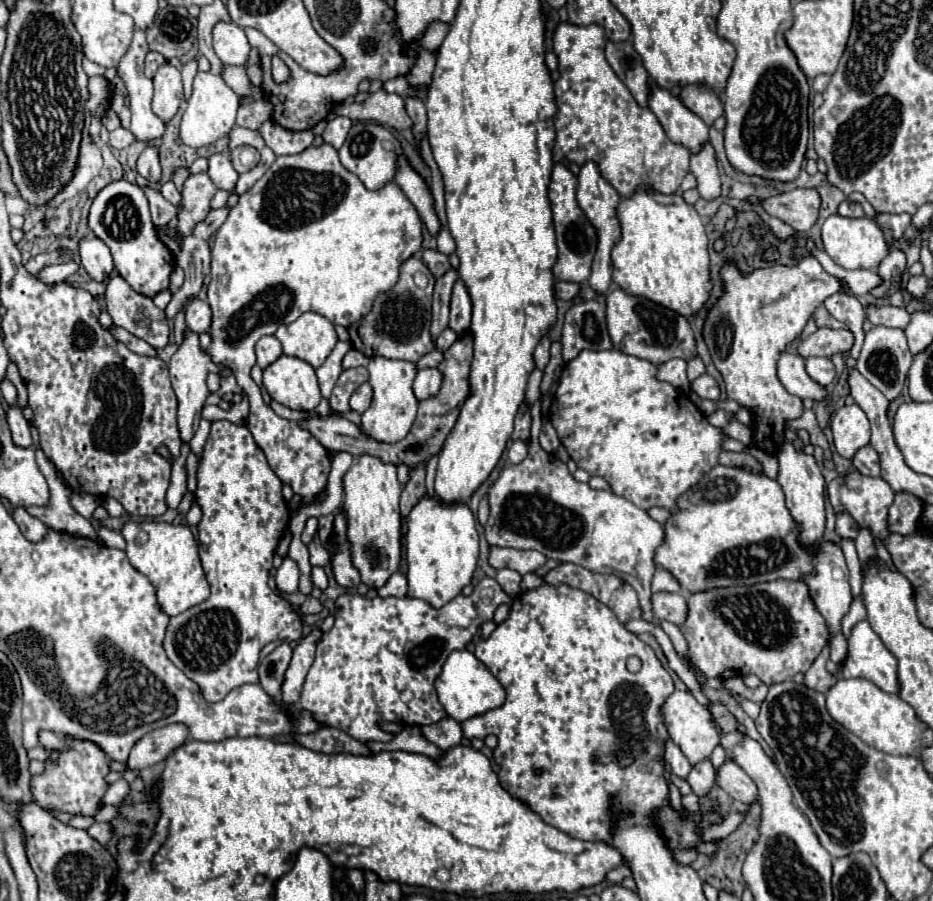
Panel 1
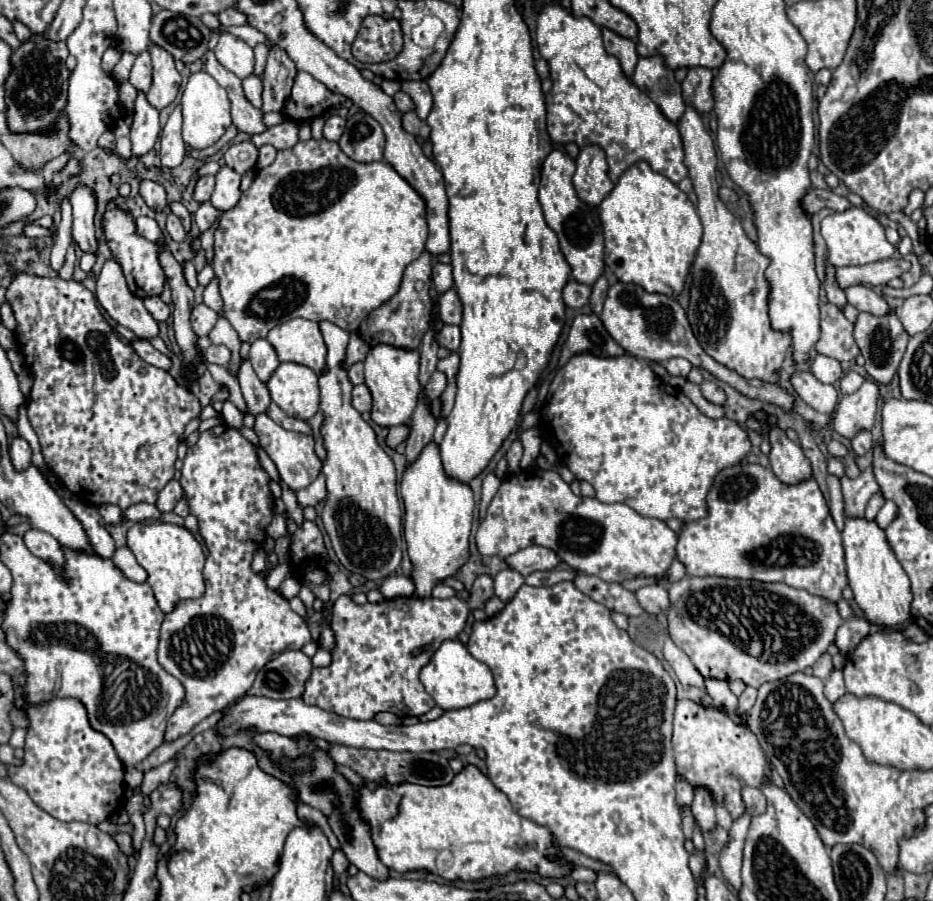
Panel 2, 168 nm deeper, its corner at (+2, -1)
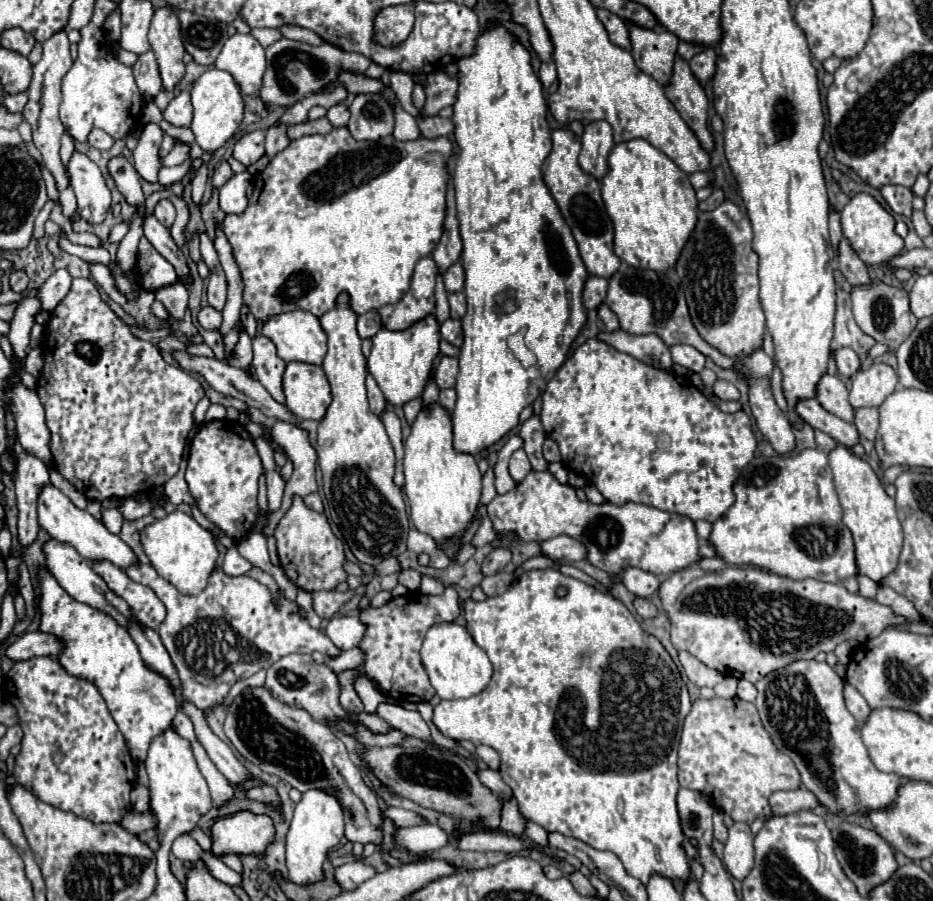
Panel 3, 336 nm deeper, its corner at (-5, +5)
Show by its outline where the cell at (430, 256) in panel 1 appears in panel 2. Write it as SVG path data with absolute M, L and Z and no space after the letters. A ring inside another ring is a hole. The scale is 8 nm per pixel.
M435 264L433 266L433 282L439 294L449 290L453 286L453 272L449 264Z

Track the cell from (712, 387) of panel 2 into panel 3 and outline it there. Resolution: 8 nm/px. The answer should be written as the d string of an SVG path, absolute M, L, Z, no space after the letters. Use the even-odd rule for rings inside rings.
M716 380L714 382L714 394L720 398L720 400L738 400L740 398L740 392L734 384L726 382L726 380Z

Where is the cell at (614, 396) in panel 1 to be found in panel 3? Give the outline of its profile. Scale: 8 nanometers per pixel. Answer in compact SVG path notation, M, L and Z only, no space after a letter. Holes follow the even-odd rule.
M596 338L580 344L548 382L540 418L546 434L558 442L564 464L596 484L606 502L632 500L692 520L714 522L734 504L732 484L758 448L746 412L724 414L685 376L648 366Z

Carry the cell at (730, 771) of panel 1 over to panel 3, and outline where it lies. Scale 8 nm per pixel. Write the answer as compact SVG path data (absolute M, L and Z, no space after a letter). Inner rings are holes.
M806 788L778 790L768 798L768 802L774 814L792 814L798 810L812 810L814 806L818 806L816 796L812 796L812 792L808 792Z

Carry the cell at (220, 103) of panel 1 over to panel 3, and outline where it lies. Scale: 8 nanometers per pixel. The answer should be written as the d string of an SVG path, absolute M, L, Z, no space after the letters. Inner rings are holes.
M208 68L202 72L196 82L190 88L190 98L194 106L194 118L192 118L192 132L196 136L196 144L202 150L218 150L242 122L244 114L244 100L240 96L240 90L236 88L234 78L218 68Z

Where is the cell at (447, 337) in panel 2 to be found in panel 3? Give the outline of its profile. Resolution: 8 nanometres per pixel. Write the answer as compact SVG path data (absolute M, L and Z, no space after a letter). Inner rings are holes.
M448 318L448 320L440 326L440 332L442 332L442 338L448 340L452 346L462 346L464 336L462 336L462 324L460 324L460 320Z

